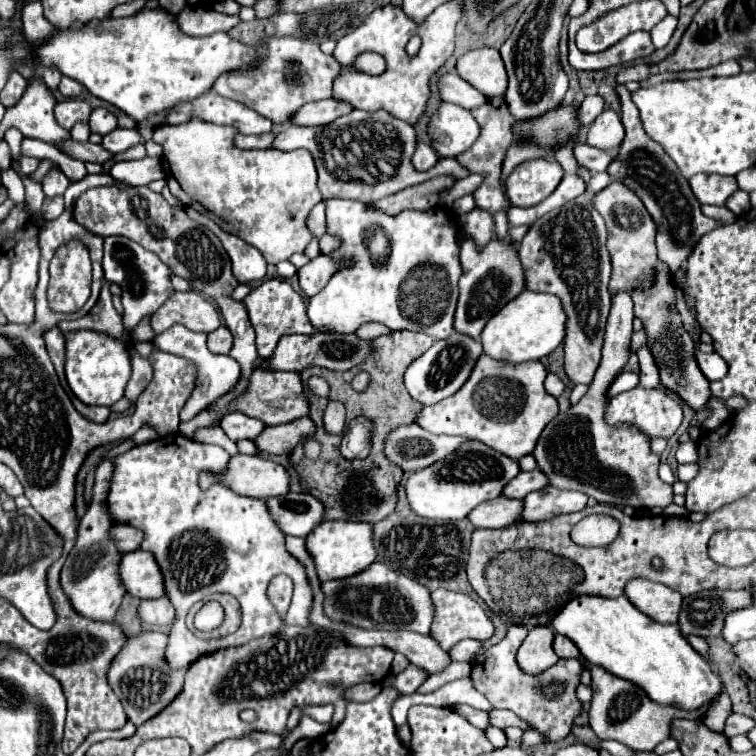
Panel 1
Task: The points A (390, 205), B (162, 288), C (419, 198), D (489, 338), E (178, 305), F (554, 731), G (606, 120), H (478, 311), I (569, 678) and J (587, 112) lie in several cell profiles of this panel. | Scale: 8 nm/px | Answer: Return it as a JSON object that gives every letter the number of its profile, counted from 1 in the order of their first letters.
{"A":1,"B":2,"C":1,"D":3,"E":4,"F":5,"G":6,"H":7,"I":5,"J":8}

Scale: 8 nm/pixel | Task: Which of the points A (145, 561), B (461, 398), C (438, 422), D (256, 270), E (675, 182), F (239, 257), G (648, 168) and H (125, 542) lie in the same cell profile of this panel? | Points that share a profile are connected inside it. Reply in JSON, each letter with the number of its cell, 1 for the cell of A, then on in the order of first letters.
{"A":1,"B":2,"C":2,"D":3,"E":4,"F":3,"G":4,"H":5}

